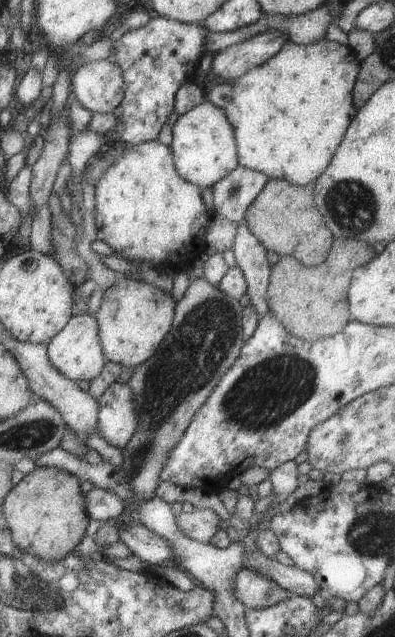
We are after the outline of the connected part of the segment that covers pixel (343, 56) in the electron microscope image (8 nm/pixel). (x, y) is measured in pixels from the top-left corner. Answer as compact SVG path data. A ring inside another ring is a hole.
M326 38L308 45L286 40L266 63L233 79L229 83L230 99L223 111L234 132L238 166L299 186L320 177L356 115L357 110L352 105L352 88L360 64L347 45Z

